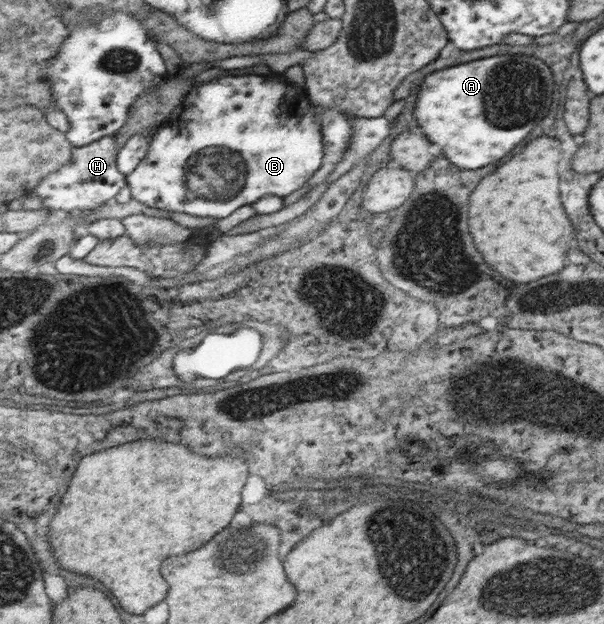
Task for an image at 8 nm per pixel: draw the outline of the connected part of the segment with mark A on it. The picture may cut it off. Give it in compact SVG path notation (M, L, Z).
M503 54L428 73L418 83L412 110L416 131L439 145L441 155L459 169L489 165L507 155L545 117L553 89L550 70L549 61L533 55Z

